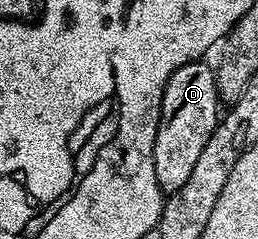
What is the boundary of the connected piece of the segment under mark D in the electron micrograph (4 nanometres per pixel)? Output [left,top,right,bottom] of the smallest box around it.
[154,59,220,195]

